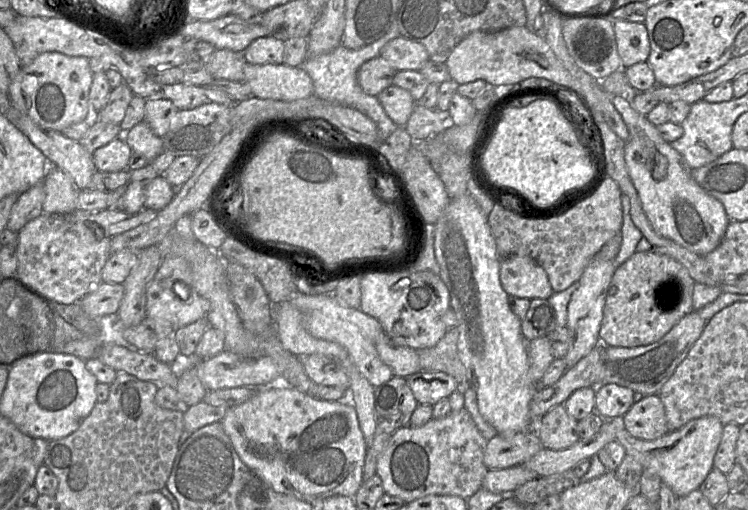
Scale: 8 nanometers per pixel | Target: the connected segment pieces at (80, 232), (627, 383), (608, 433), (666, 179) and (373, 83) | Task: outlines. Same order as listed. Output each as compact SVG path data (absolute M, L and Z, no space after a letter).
M78 209L64 214L42 213L27 222L18 232L16 280L42 296L46 303L60 304L76 303L99 285L102 282L102 269L112 254L111 238L105 237L104 229L99 224L89 221L91 214L92 211Z
M697 311L685 315L658 341L639 347L604 346L601 352L603 363L602 384L613 383L630 388L644 396L658 395L661 387L673 375L678 365L686 358L691 347L700 337L706 325Z
M622 416L605 420L598 433L590 439L580 439L574 445L562 450L543 448L522 465L540 477L572 470L580 461L591 459L606 444L616 440L616 433L620 429L626 429Z
M623 96L611 97L629 131L625 162L652 228L699 256L706 256L719 245L731 221L723 204L696 183L685 158L661 137L647 115L638 113Z
M381 56L365 62L358 70L358 83L366 94L378 96L393 84L398 71Z

